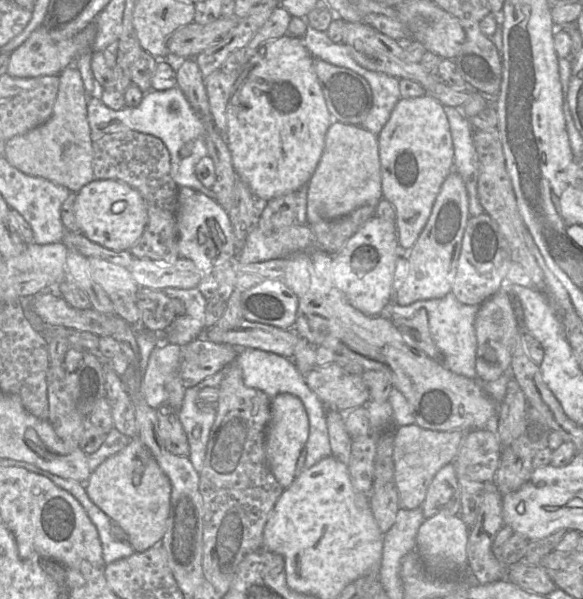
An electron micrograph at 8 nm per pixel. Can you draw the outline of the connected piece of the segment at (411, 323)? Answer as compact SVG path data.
M420 309L411 318L387 317L383 314L374 317L390 319L411 347L426 353L433 359L441 360L442 354L431 337L428 314L425 309Z

